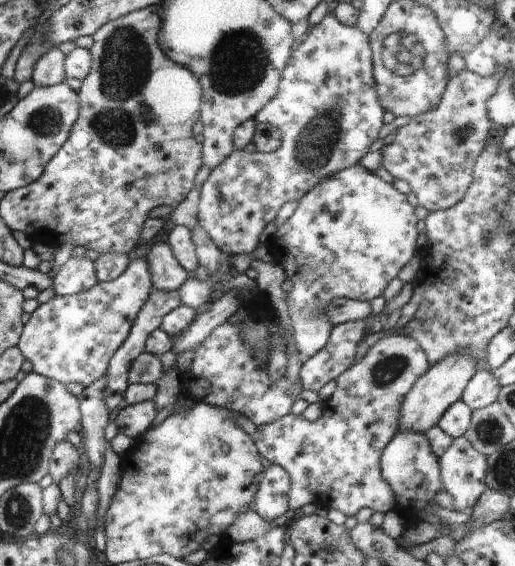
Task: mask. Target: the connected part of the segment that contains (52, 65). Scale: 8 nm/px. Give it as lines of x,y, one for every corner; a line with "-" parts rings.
53,47
41,55
34,64
32,81
40,87
53,86
65,82
66,70
64,60
66,55
61,49

